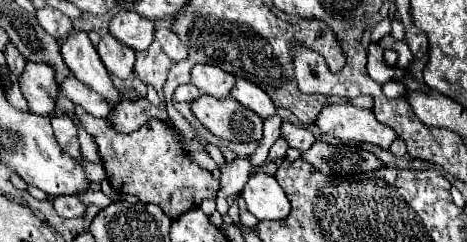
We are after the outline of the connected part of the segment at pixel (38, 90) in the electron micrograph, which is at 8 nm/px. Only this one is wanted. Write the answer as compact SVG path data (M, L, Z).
M27 63L19 75L19 87L29 103L29 109L37 115L53 115L57 81L55 71L47 63Z

